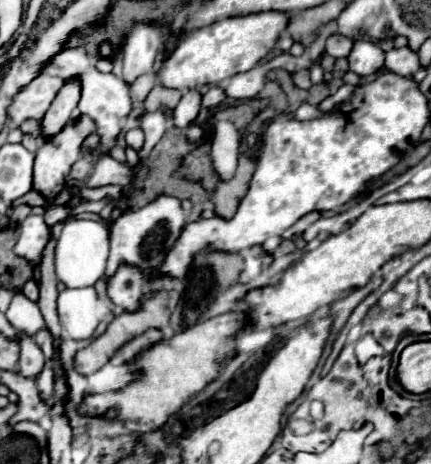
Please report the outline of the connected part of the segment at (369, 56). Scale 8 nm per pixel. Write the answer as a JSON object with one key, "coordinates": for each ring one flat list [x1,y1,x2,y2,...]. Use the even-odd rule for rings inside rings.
{"coordinates":[[362,39,354,43,352,53,348,55,348,63,350,63,350,71,354,71,356,75,360,77,370,75,384,67,384,51,372,41]]}

